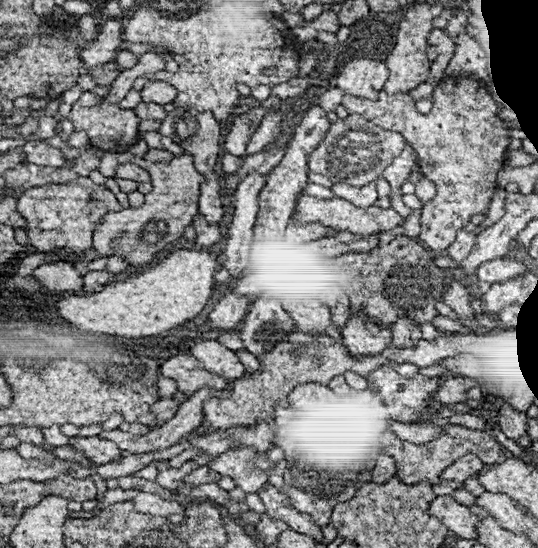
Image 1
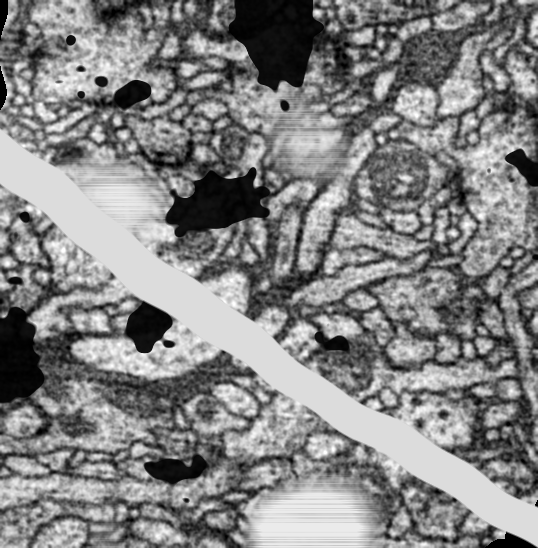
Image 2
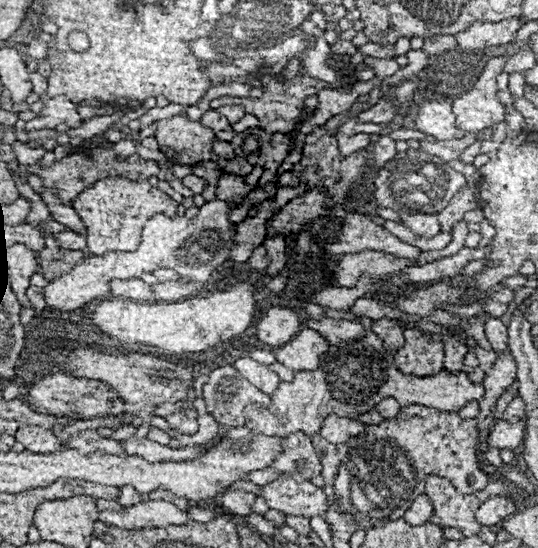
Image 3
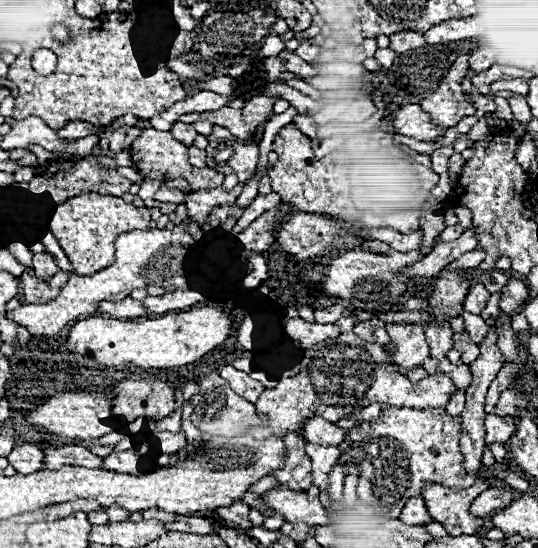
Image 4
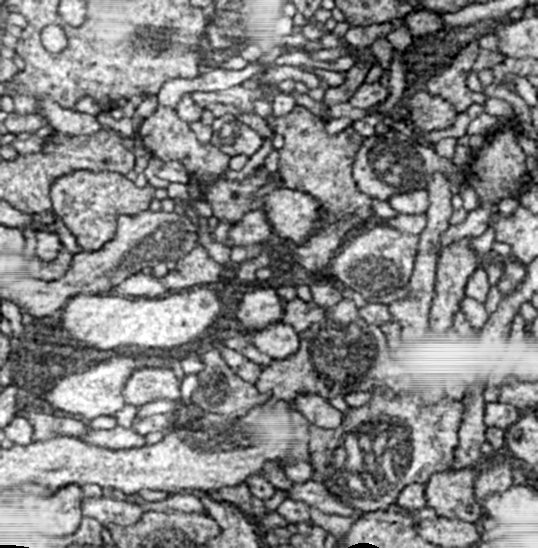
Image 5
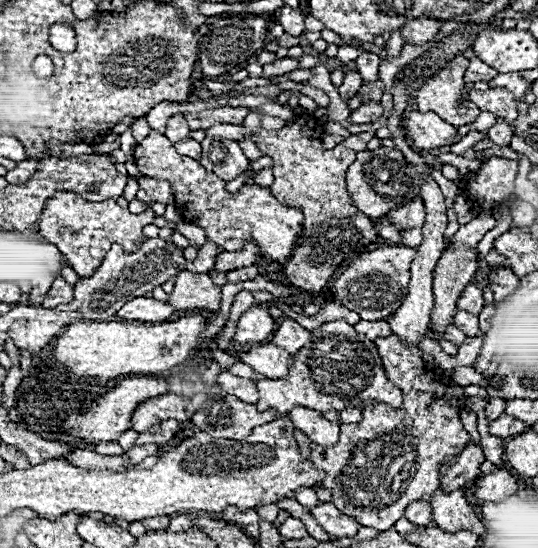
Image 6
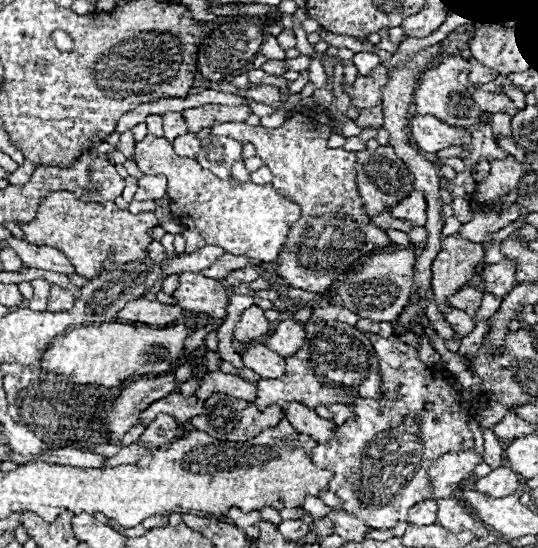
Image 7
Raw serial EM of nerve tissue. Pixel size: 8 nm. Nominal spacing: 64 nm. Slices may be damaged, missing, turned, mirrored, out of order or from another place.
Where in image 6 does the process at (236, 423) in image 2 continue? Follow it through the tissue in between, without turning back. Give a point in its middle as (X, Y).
(223, 416)

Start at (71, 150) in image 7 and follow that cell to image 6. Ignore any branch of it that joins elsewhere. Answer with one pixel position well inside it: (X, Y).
(125, 63)

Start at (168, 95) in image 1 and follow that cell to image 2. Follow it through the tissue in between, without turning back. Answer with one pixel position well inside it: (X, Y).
(213, 109)

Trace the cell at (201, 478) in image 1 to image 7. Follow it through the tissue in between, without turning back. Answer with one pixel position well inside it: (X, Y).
(249, 522)

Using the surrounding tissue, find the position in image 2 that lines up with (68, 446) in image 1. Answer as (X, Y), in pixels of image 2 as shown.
(90, 470)

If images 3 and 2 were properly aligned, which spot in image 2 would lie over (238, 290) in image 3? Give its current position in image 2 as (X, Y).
(228, 286)

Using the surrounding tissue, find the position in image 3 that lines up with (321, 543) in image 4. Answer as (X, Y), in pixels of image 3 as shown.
(326, 539)

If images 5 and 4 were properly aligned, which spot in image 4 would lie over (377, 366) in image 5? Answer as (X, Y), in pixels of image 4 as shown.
(376, 382)

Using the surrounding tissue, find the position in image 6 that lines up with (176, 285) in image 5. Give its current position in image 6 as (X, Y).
(173, 307)

